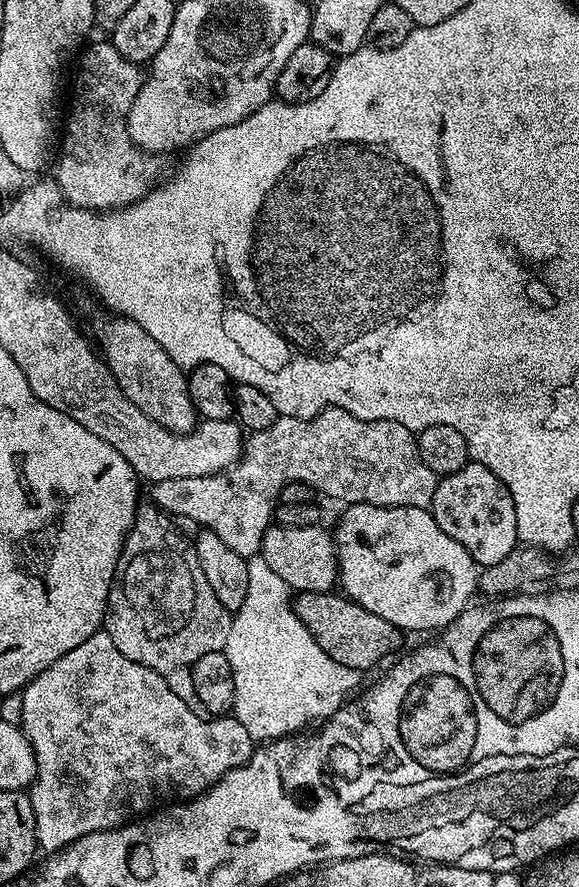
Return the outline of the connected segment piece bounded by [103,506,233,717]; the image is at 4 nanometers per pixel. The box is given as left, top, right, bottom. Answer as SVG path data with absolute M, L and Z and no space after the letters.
M155 506L137 507L136 521L132 523L128 537L124 540L124 549L120 552L116 573L108 591L108 607L104 614L103 627L110 638L114 638L114 646L126 658L154 670L194 710L194 714L207 717L208 711L202 702L198 702L198 694L194 694L194 678L192 667L202 654L223 652L226 638L230 638L230 626L233 613L218 602L214 590L210 590L210 582L206 582L206 574L202 574L202 566L198 566L198 554L195 547L177 530L173 517L161 512Z

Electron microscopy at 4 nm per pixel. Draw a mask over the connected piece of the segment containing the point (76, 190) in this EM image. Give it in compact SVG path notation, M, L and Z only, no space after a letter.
M111 42L90 44L79 53L76 93L68 112L68 133L62 136L64 149L56 164L54 183L73 208L124 208L161 183L163 159L136 147L128 137L128 111L142 83L141 65L122 58Z

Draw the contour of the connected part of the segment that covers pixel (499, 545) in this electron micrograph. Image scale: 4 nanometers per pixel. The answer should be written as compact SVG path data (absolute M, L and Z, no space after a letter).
M469 462L449 476L439 477L430 509L434 522L470 554L481 569L492 567L516 548L516 515L510 490L486 466Z

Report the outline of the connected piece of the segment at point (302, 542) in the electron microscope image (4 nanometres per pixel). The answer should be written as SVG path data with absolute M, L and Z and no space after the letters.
M273 523L262 538L260 555L266 566L286 582L289 589L301 592L331 592L337 587L336 541L333 533L320 524L282 526Z

